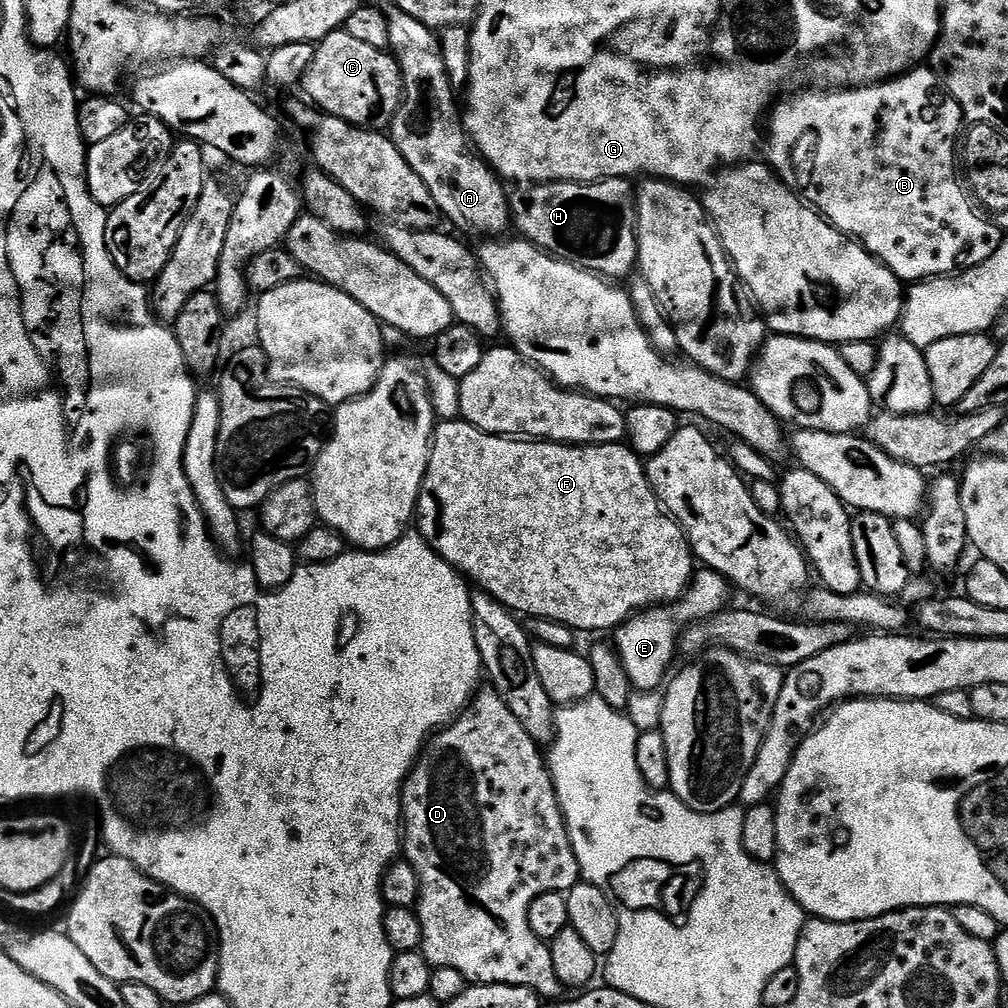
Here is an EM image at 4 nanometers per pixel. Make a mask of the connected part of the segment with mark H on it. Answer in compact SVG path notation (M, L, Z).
M631 179L597 180L594 184L557 182L554 184L530 184L515 189L510 196L511 223L519 235L536 245L541 252L565 260L587 272L594 272L612 282L631 277L637 267L636 255L636 193Z

